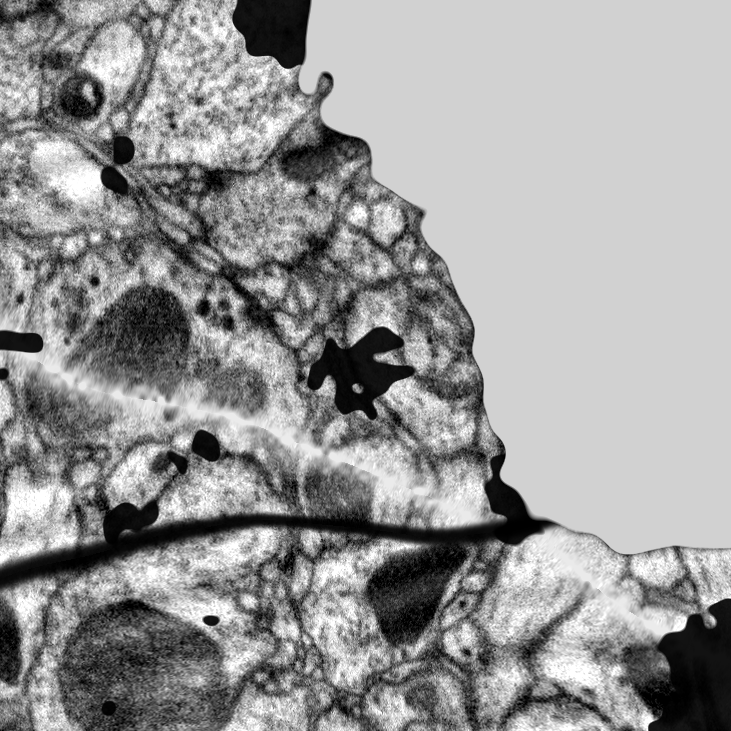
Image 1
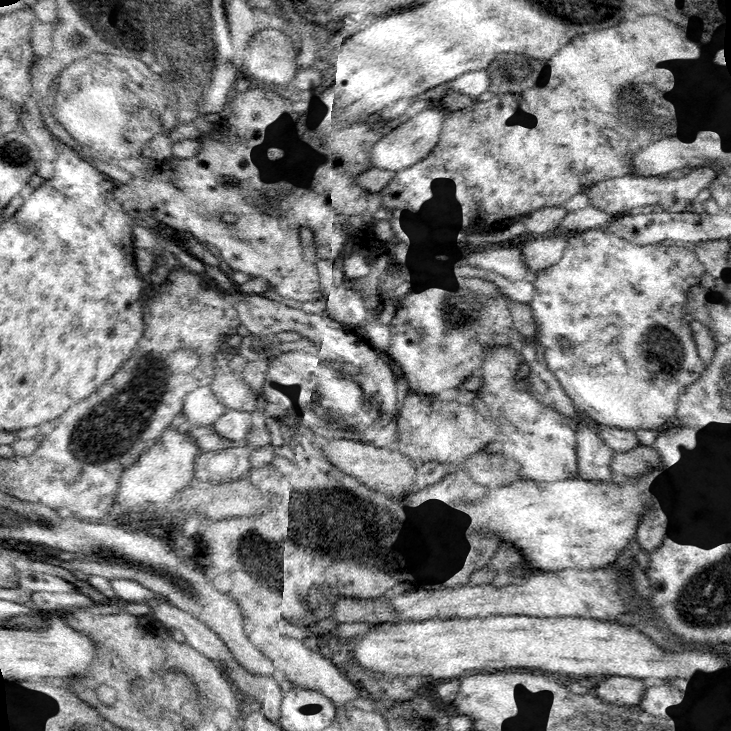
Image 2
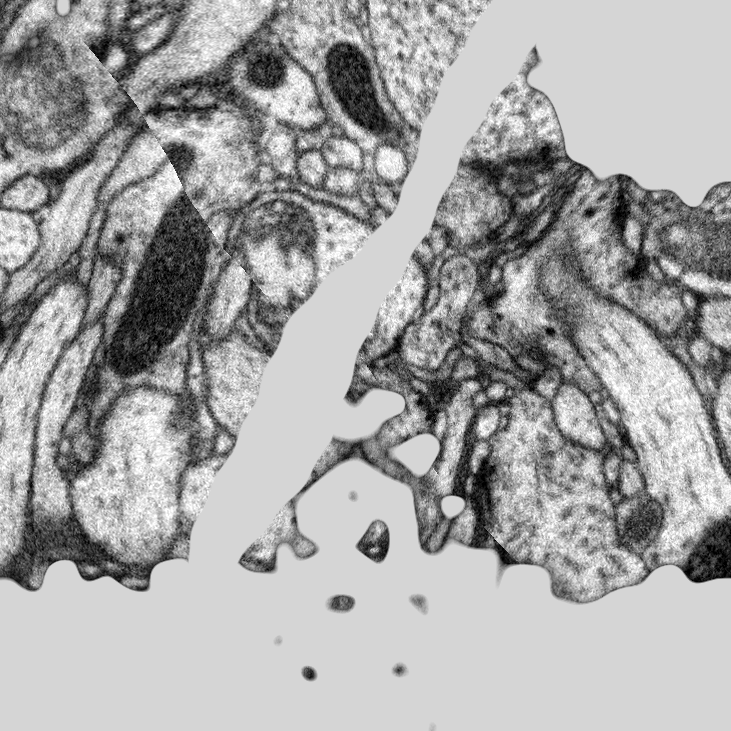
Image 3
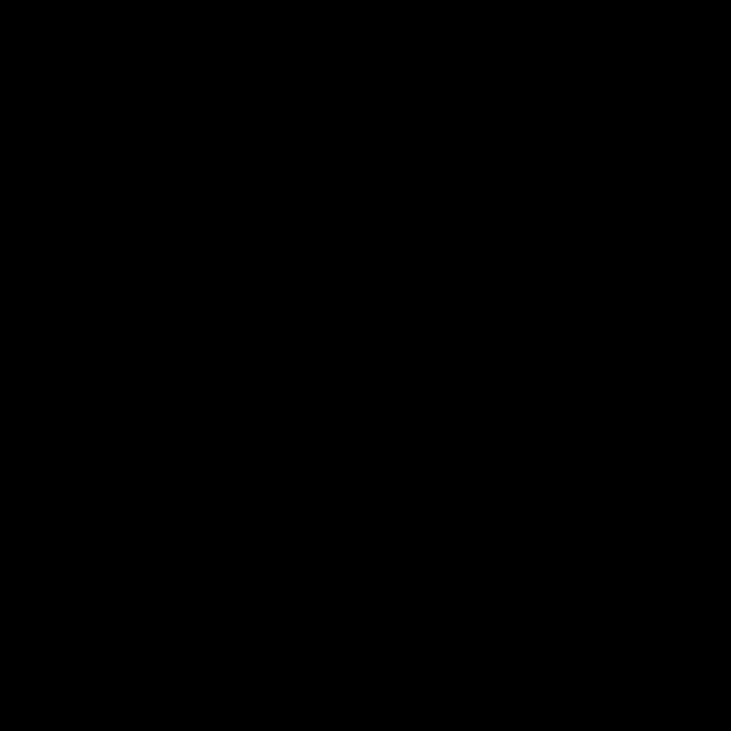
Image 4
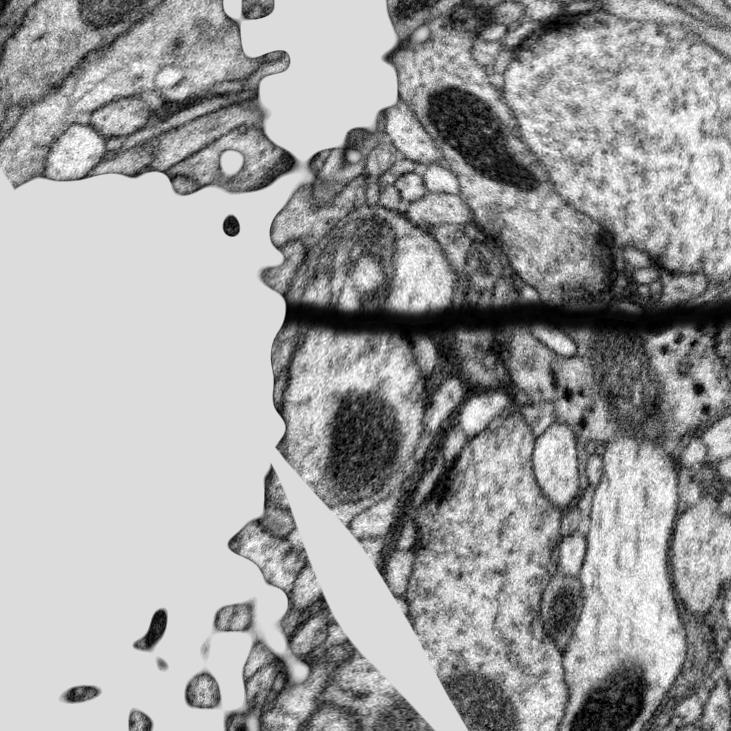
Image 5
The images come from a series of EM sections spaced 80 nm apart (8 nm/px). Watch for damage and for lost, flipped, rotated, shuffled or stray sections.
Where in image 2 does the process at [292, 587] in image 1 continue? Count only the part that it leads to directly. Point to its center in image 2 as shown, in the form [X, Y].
[538, 253]

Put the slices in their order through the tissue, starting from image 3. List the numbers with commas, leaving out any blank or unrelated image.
3, 2, 5, 1

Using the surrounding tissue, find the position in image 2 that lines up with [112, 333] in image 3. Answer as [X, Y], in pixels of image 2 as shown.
[386, 578]

